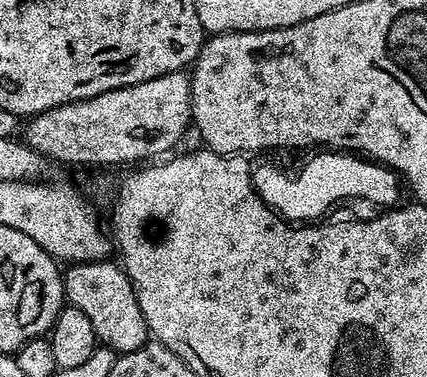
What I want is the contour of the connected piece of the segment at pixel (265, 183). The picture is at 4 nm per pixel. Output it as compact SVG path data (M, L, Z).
M324 150L319 153L294 176L272 164L257 165L251 171L258 197L282 219L296 224L312 222L321 219L321 215L338 202L352 198L360 198L376 208L390 208L399 201L402 184L393 169L347 152Z

